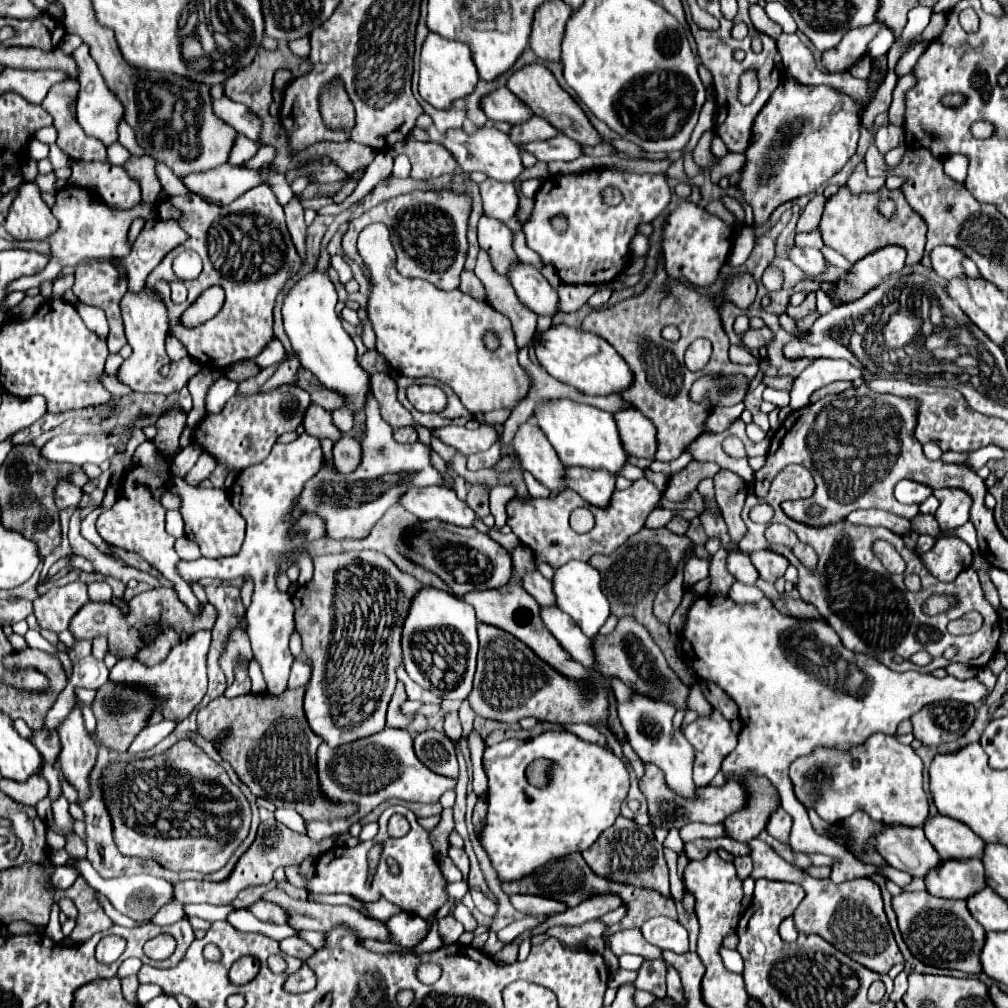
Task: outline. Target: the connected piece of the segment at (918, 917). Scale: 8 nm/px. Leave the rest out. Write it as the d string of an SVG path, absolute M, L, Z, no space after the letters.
M913 891L893 897L893 909L903 941L919 961L933 967L959 969L969 975L983 973L979 959L985 943L985 929L973 919L965 901L939 899L929 895L929 891Z

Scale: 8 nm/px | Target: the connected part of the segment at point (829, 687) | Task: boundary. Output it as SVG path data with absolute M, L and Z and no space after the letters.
M707 595L695 601L695 605L689 609L685 629L681 633L681 649L685 663L703 679L711 679L717 683L739 707L743 731L739 733L739 745L735 751L723 761L723 775L729 781L745 781L747 775L767 777L775 789L779 791L779 797L783 801L783 809L793 817L793 829L791 829L791 849L799 853L825 853L835 859L831 867L831 881L843 883L847 879L855 877L871 877L873 865L861 865L855 863L851 853L843 851L843 847L835 845L835 841L829 841L827 837L821 837L815 833L805 805L795 797L791 779L789 779L789 765L797 757L811 755L817 747L827 749L839 749L847 753L849 749L861 745L867 741L873 733L885 733L895 735L897 725L905 719L911 719L917 711L921 711L925 705L935 701L965 701L965 703L979 703L987 697L985 685L981 685L977 679L961 681L957 677L943 677L937 679L933 675L923 675L919 671L891 671L883 663L875 659L857 661L857 653L851 653L843 647L839 635L821 621L799 621L793 617L781 615L775 605L765 597L763 601L755 605L735 605L729 597L721 595Z

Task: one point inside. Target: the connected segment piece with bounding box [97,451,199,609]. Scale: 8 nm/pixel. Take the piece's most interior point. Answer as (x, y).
(136, 522)

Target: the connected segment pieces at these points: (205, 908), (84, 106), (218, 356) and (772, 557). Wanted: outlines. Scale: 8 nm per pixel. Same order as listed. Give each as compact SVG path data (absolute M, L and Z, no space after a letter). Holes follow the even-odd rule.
M189 905L185 909L187 917L199 917L205 921L217 921L217 919L225 919L229 913L233 913L235 907L227 905L227 907L213 907L213 905Z
M82 43L73 51L73 59L77 61L79 69L81 69L81 89L79 89L79 97L77 97L77 123L83 127L85 135L99 139L103 145L113 145L117 141L117 125L119 119L123 117L123 105L121 101L105 87L105 81L95 65L93 57L89 55L89 46Z
M257 185L251 191L243 193L237 201L229 205L215 205L199 195L193 197L171 197L157 205L157 217L167 219L175 217L179 225L189 233L189 239L173 249L149 275L147 283L159 289L167 309L169 309L169 329L189 351L193 359L197 359L203 367L225 369L237 361L257 357L269 341L275 337L273 333L273 305L279 291L285 283L301 269L303 259L299 257L291 235L285 225L285 211L281 203L275 199L273 191L267 185ZM183 251L195 251L203 259L203 271L193 281L181 281L173 273L173 259ZM181 281L189 295L185 303L175 305L171 301L171 283ZM219 285L225 291L225 303L221 311L209 319L207 323L187 329L181 327L179 315L209 287Z
M759 551L759 553L751 553L749 555L755 569L759 571L759 577L767 583L775 583L779 577L785 575L789 561L783 555L777 555L773 551Z

